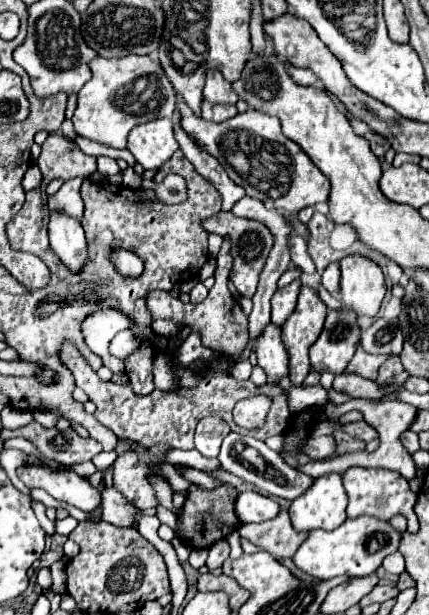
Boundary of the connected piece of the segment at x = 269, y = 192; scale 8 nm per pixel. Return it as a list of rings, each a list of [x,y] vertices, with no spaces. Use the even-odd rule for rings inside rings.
[[[184,99],[178,101],[176,113],[180,117],[182,129],[196,141],[198,147],[206,149],[222,163],[228,177],[244,187],[248,197],[254,197],[274,209],[282,209],[284,213],[298,213],[308,205],[328,199],[330,181],[308,159],[300,145],[280,131],[278,117],[250,109],[228,121],[210,123],[190,111]]]

